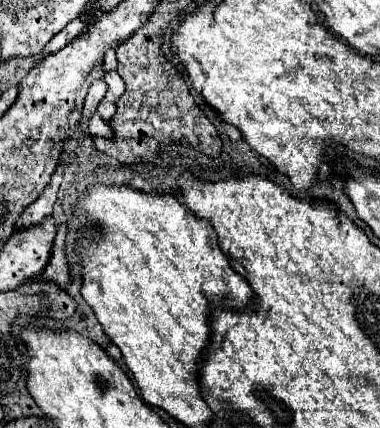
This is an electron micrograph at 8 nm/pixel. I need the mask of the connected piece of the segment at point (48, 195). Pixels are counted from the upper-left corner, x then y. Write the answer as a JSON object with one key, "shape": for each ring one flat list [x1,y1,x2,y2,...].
{"shape":[[60,162,54,176,52,176,52,182,44,188,44,192,32,202,26,206,26,210,22,212,20,220,16,222,18,228,28,228,28,226,36,226,40,224,48,214,52,214,52,206,56,202,56,194,58,194,58,188,60,188,60,182,62,182,62,174,64,174,64,164,66,162]]}

